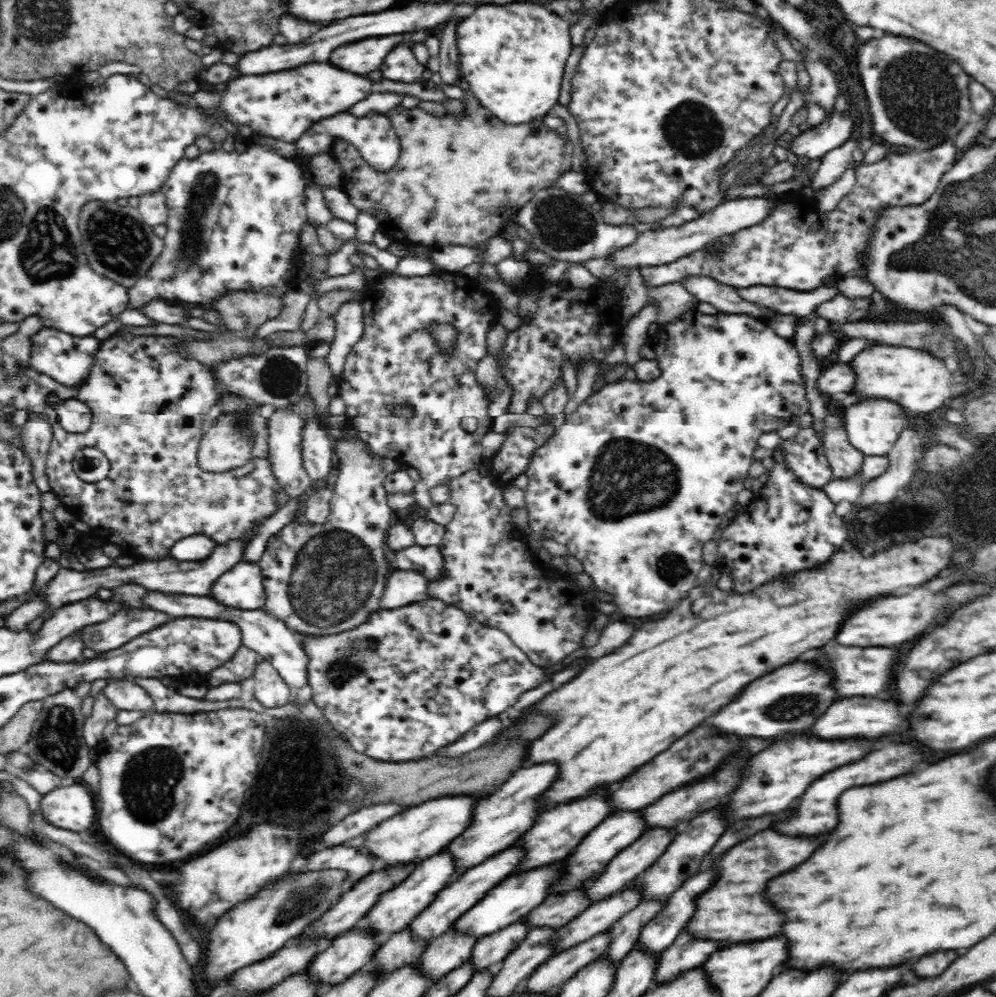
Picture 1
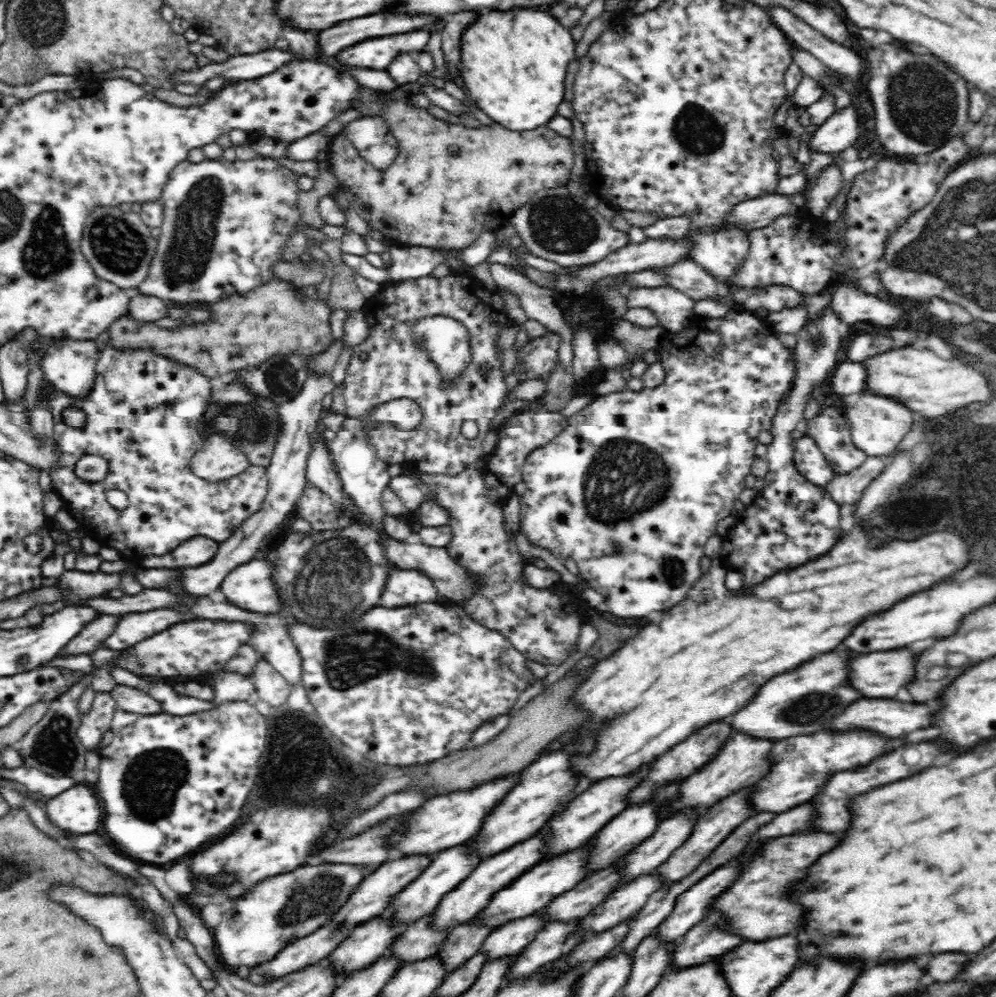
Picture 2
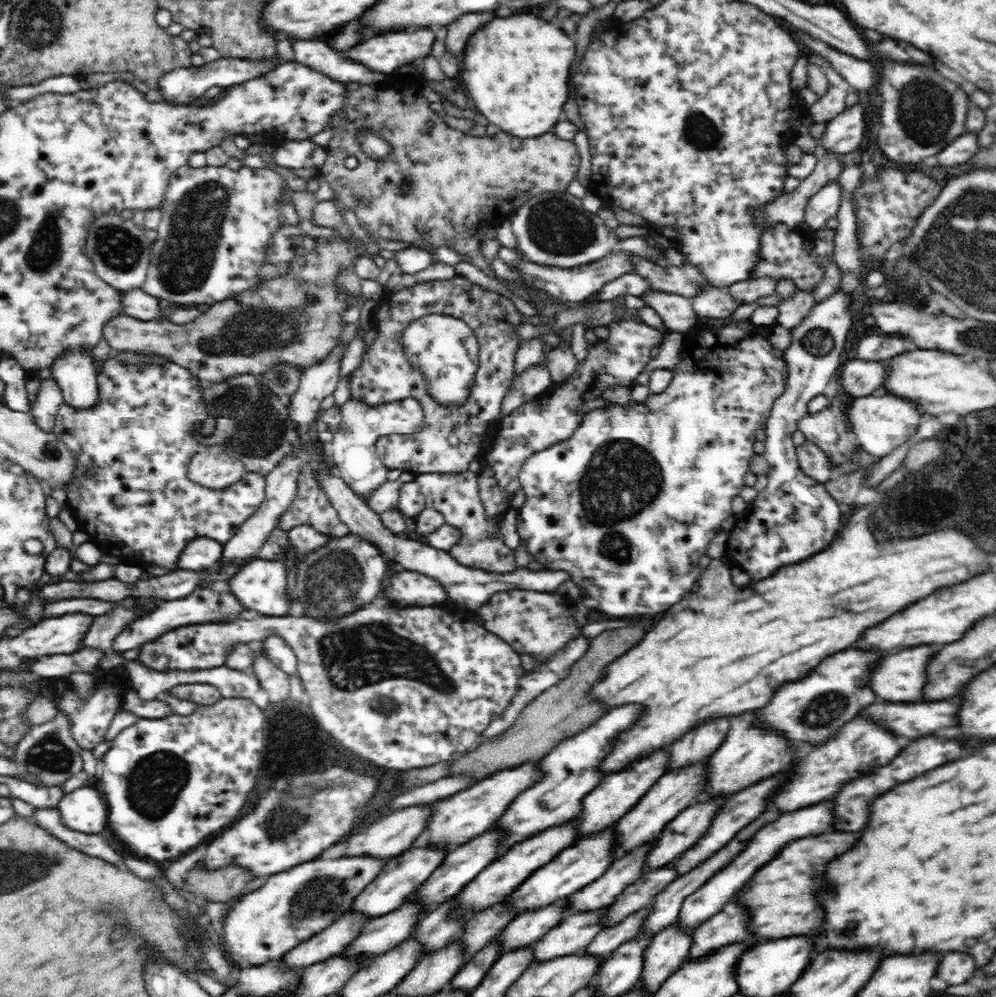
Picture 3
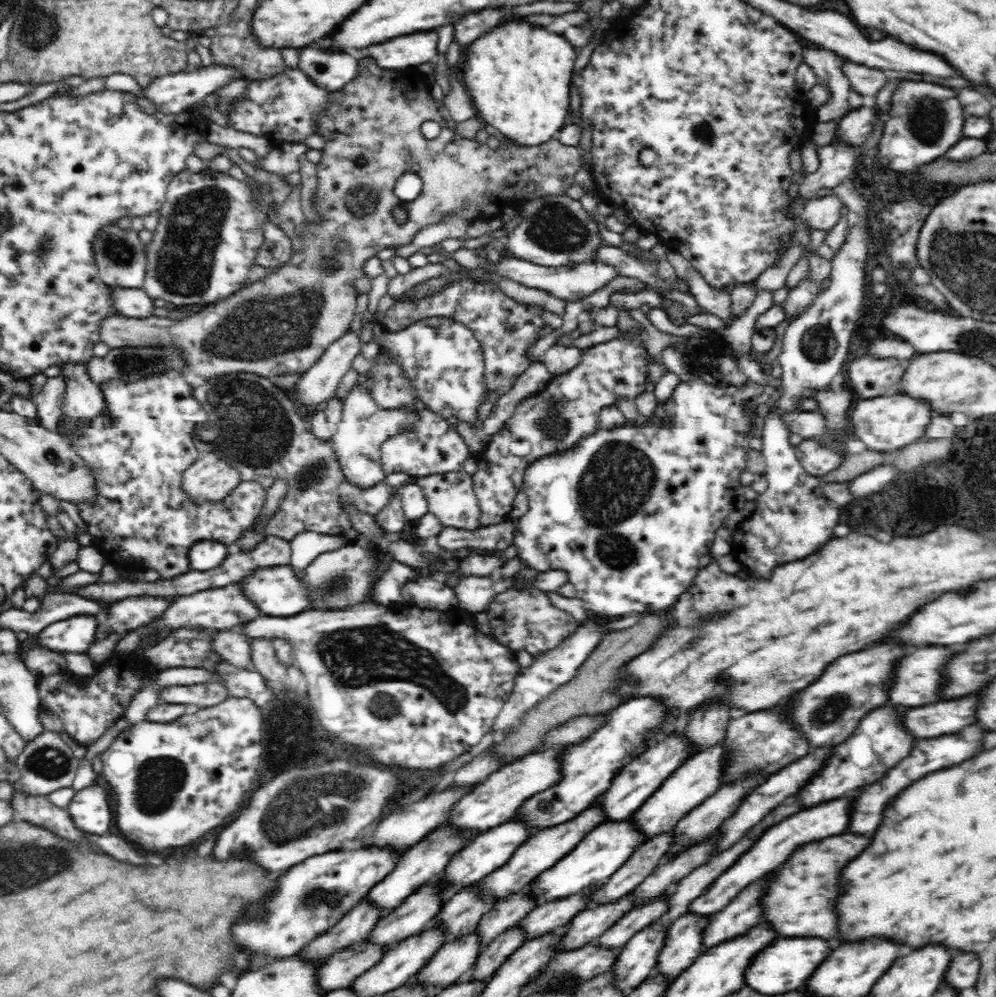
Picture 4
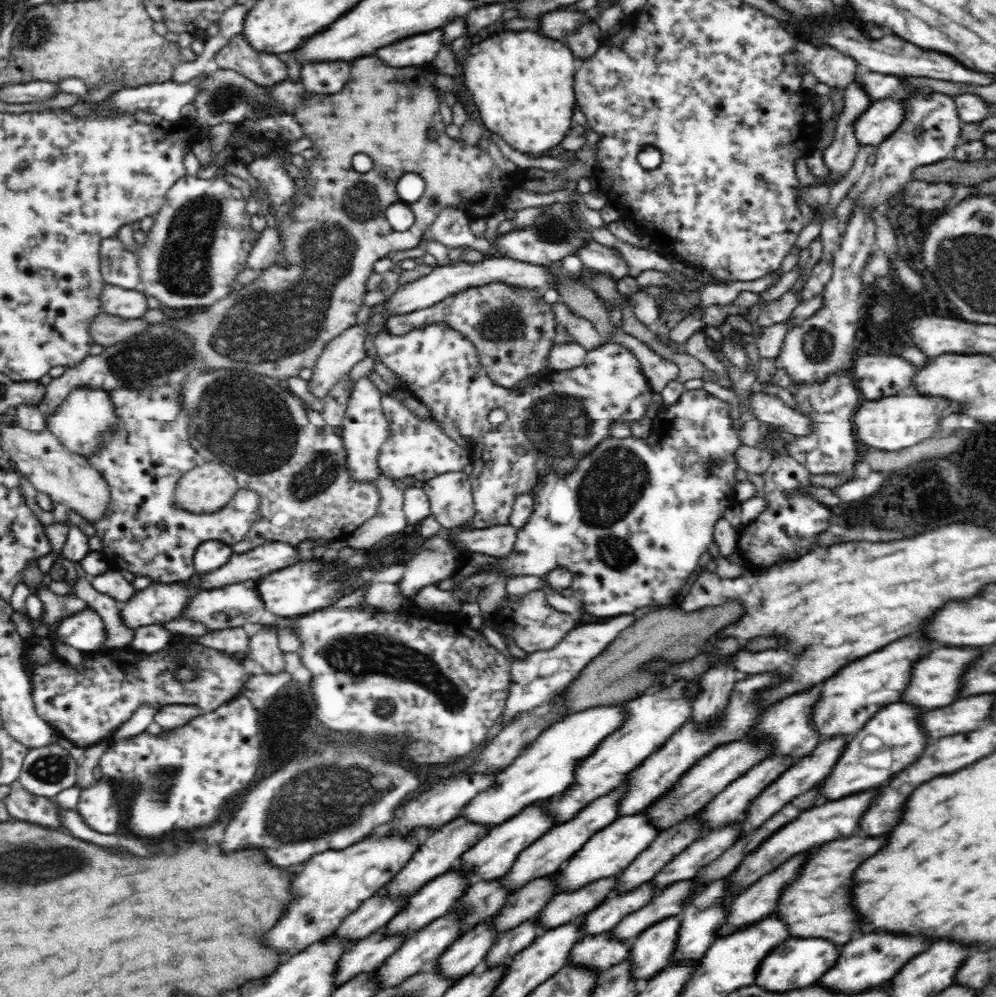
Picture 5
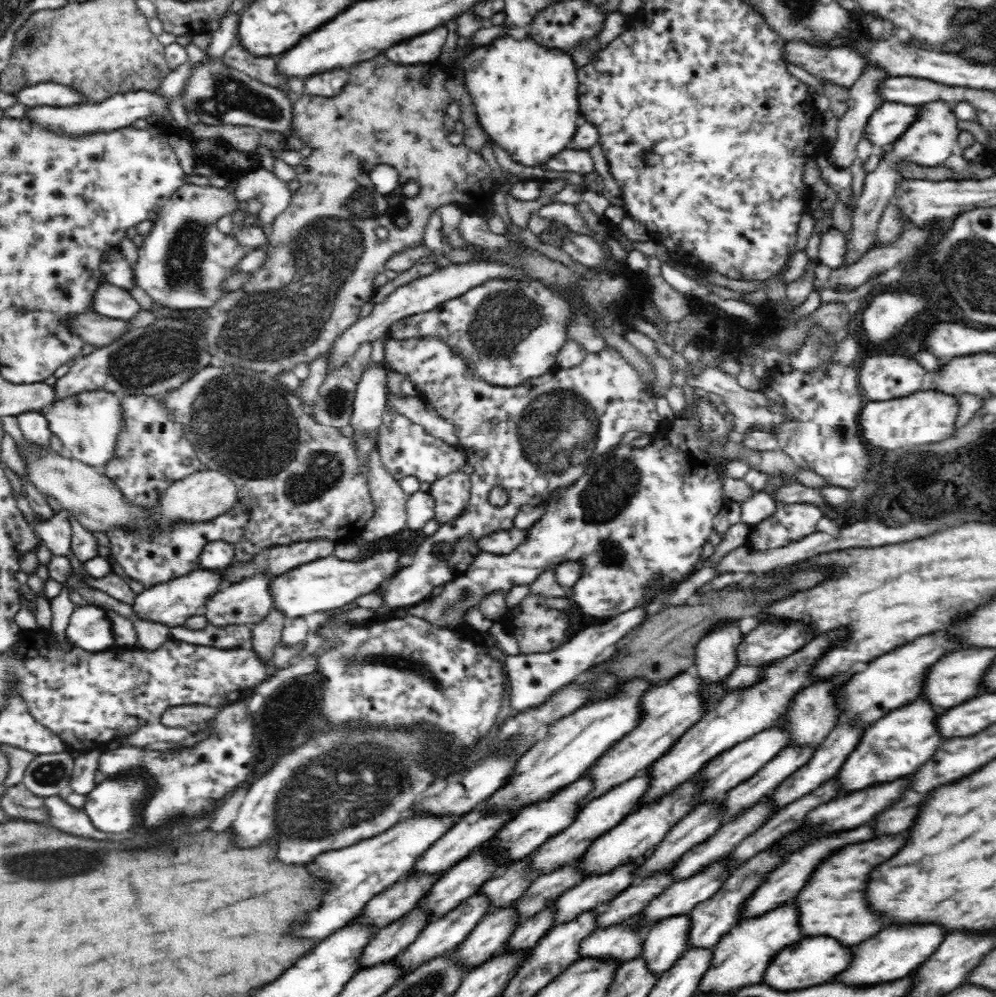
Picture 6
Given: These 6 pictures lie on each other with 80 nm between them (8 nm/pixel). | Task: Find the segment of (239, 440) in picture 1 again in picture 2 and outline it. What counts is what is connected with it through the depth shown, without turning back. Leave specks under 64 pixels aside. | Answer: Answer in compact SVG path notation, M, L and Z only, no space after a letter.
M209 434L190 462L192 473L206 481L225 481L244 472L248 459L228 435Z

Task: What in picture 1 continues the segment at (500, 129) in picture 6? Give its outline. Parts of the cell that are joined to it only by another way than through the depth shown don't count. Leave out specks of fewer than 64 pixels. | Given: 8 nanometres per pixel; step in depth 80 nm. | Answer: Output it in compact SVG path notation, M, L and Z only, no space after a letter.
M514 2L506 6L480 6L472 16L458 24L460 77L468 82L480 105L503 123L516 125L543 120L546 115L553 114L560 96L564 67L573 47L570 29L571 26L545 4Z

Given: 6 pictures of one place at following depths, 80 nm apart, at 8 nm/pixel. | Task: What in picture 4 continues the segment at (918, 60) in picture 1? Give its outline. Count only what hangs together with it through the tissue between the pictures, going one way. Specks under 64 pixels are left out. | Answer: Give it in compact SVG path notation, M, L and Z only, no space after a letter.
M902 82L892 98L890 120L883 127L878 148L878 169L905 175L943 157L951 146L963 139L965 116L956 90L930 82Z

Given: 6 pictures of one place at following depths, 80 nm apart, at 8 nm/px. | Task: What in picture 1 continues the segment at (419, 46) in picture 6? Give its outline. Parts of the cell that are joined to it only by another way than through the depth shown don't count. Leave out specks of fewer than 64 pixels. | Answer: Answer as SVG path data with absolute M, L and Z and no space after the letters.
M424 32L412 34L394 34L394 36L380 36L380 38L366 38L360 42L352 42L346 46L336 48L330 55L328 62L339 69L354 74L368 74L378 70L380 62L388 56L392 48L398 44L420 44L426 40Z

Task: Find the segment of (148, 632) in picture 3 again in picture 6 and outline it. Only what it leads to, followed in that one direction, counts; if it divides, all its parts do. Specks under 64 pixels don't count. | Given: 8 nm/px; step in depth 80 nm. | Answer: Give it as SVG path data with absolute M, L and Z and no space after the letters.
M256 572L254 576L246 578L230 586L222 588L222 590L213 597L210 597L205 604L205 614L209 624L216 626L228 626L230 624L248 624L264 620L273 608L271 592L268 586L271 585L272 578L276 578L273 574L265 572Z

